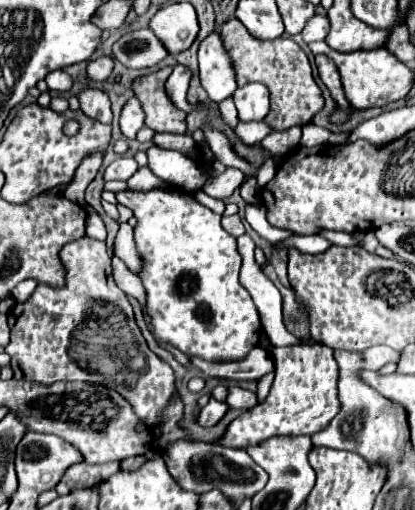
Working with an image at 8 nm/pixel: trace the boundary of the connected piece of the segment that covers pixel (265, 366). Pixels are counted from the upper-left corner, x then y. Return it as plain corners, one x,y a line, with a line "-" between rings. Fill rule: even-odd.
254,347
240,361
204,361
200,357
192,359
192,365
204,371
210,377
234,379
234,381
260,381
266,373
272,373
274,361
270,361
270,353
264,347

